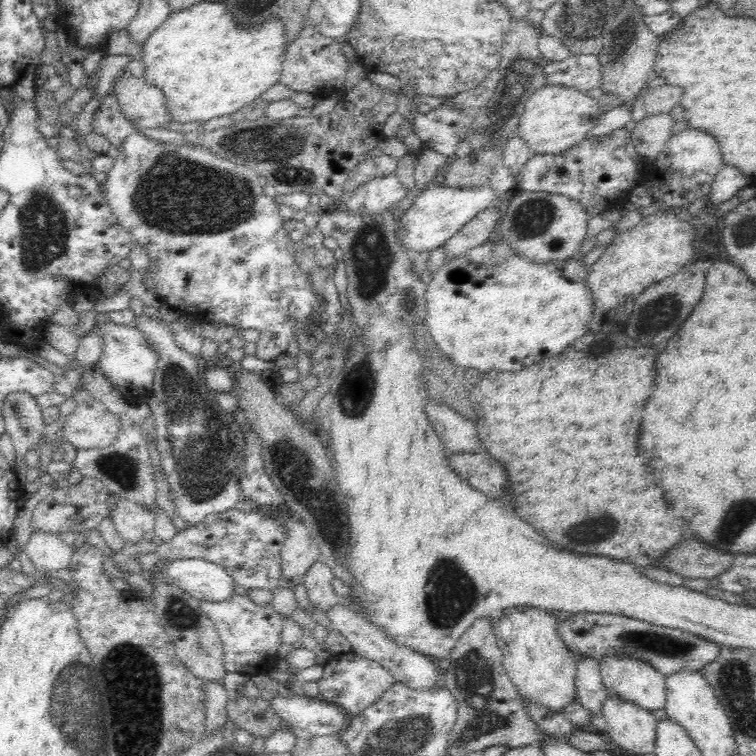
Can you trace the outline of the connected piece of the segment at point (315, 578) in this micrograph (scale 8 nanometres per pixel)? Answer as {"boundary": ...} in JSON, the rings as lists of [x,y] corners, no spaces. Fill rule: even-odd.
{"boundary":[[[316,561],[308,568],[303,582],[310,603],[325,614],[328,614],[328,610],[340,602],[332,586],[334,578],[331,569],[326,564]]]}

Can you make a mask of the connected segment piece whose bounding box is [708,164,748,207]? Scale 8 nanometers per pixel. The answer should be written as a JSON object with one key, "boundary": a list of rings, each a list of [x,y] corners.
{"boundary":[[[722,165],[715,176],[709,196],[712,207],[734,197],[742,188],[748,186],[746,175],[732,165]]]}

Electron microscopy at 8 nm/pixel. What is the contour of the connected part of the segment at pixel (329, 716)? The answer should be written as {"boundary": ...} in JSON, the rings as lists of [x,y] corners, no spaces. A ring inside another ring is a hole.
{"boundary":[[[278,694],[270,701],[270,705],[284,723],[316,736],[339,735],[352,717],[338,705],[304,694],[287,697]]]}

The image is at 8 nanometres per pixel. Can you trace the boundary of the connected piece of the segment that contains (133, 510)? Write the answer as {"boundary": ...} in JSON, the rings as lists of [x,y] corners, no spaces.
{"boundary":[[[119,497],[116,506],[110,509],[109,517],[118,535],[127,542],[138,543],[139,540],[155,538],[155,515],[146,506]]]}

